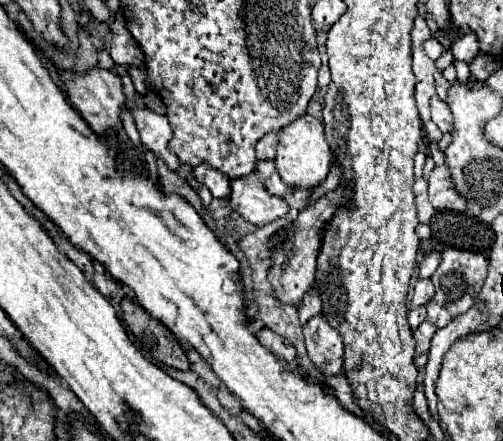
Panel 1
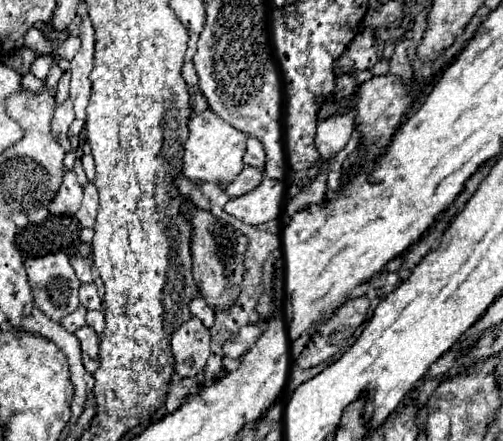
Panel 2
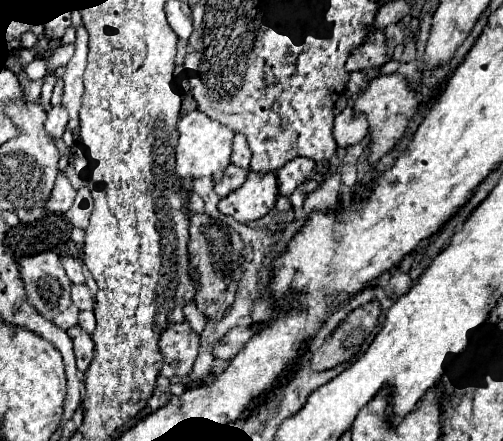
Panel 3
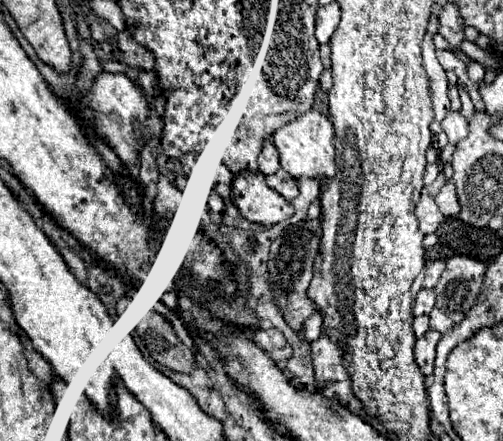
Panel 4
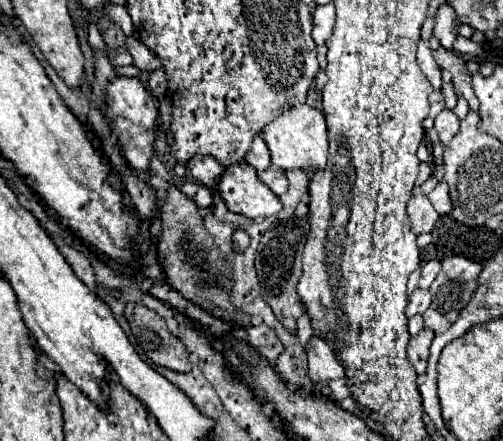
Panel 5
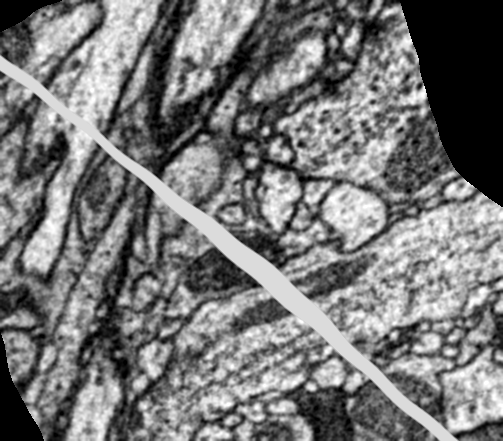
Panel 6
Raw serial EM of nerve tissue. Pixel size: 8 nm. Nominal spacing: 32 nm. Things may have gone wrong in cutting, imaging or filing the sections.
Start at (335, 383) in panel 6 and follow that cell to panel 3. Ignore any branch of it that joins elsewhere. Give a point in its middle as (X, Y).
(78, 214)

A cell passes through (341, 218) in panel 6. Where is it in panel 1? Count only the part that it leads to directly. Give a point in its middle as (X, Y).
(304, 157)

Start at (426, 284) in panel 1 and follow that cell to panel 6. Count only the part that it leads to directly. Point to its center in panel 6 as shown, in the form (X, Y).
(255, 412)

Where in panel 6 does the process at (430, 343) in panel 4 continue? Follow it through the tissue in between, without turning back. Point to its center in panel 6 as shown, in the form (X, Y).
(210, 434)

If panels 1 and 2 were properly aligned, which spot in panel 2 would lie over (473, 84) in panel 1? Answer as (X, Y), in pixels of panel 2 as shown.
(32, 82)

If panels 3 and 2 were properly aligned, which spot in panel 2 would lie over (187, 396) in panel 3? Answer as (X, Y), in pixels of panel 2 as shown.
(204, 396)

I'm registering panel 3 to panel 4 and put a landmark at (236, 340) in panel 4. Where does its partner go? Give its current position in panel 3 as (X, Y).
(272, 337)

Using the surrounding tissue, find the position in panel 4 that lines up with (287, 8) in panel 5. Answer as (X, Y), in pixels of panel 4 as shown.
(290, 9)

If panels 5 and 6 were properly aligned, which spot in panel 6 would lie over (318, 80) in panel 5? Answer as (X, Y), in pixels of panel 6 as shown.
(411, 208)

